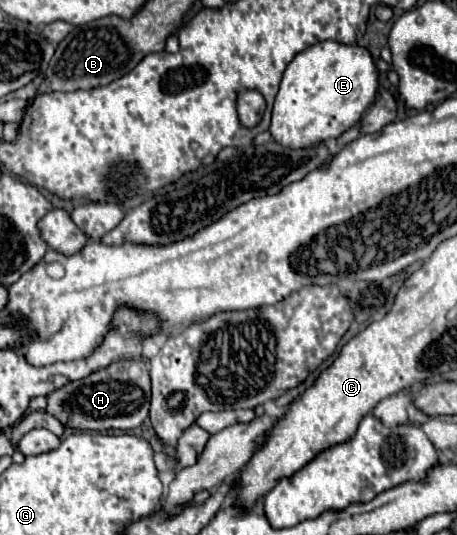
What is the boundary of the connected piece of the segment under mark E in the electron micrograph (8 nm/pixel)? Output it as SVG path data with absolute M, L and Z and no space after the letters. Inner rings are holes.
M320 41L288 63L272 107L270 135L282 147L312 147L340 137L360 121L378 89L378 71L364 47Z

